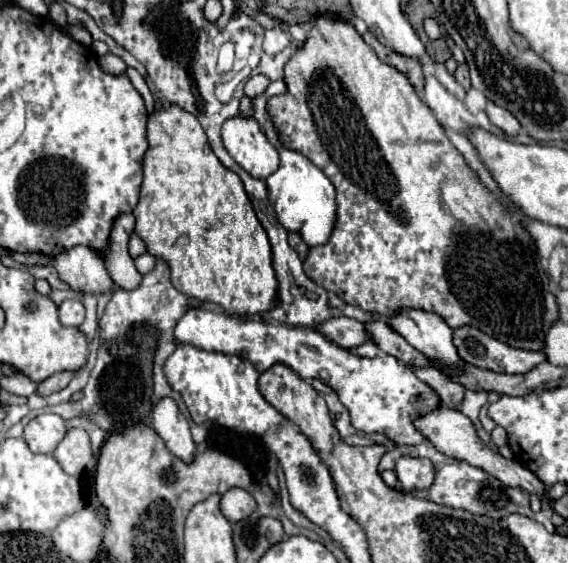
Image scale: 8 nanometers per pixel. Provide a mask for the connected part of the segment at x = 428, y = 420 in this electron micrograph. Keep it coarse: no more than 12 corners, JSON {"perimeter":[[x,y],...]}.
{"perimeter":[[438,406],[414,426],[448,458],[506,486],[548,492],[526,466],[484,446],[468,416]]}

